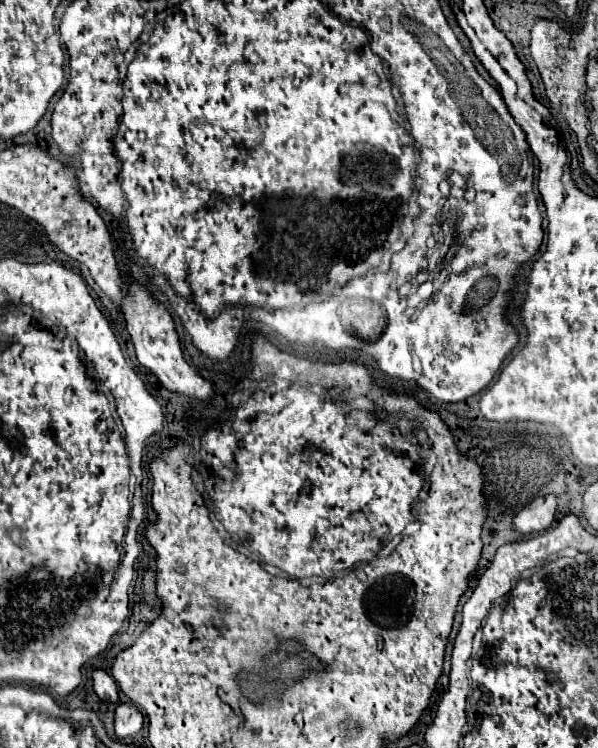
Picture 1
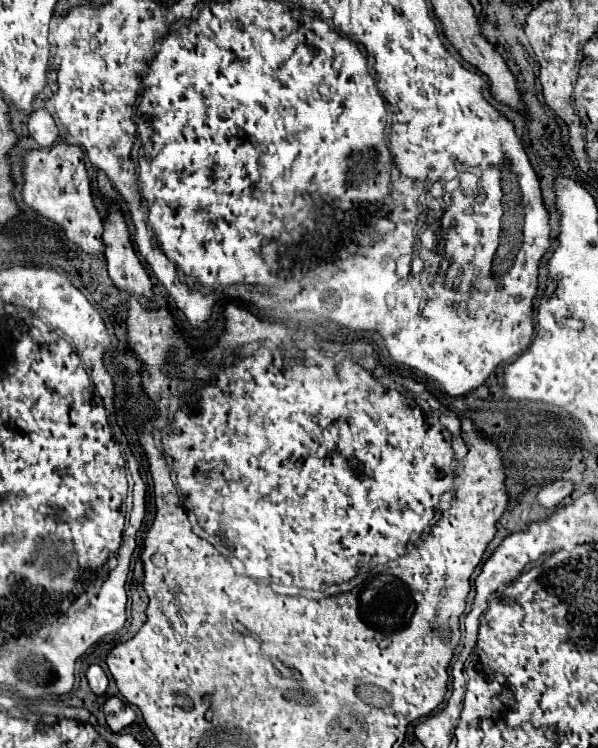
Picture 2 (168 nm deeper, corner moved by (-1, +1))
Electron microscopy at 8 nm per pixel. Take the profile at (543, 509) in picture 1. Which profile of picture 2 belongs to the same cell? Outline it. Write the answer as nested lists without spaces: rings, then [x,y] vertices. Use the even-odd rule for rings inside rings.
[[[556,480],[556,482],[552,482],[552,484],[548,484],[548,486],[544,486],[542,490],[540,490],[540,494],[538,494],[538,500],[540,500],[540,504],[546,508],[546,510],[554,510],[556,508],[556,504],[562,500],[562,498],[566,498],[570,492],[574,492],[574,482],[570,482],[570,480]]]

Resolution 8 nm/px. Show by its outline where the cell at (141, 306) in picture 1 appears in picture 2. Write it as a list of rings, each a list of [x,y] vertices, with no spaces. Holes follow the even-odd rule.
[[[116,204],[110,206],[110,212],[104,220],[102,242],[106,244],[104,256],[114,286],[134,296],[152,298],[150,278],[136,256],[128,224],[124,220],[122,210]]]

